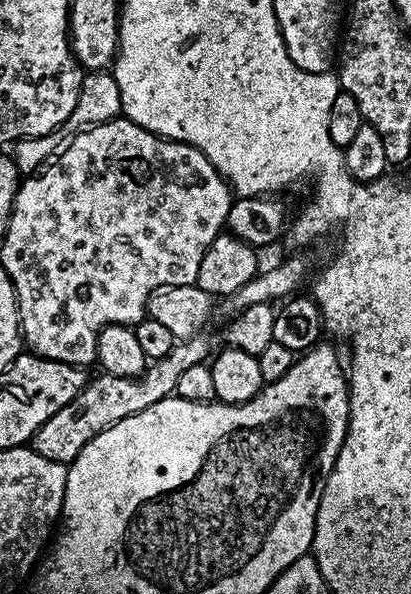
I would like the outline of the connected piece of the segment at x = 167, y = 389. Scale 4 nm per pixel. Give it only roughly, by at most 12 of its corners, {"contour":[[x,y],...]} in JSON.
{"contour":[[200,332],[142,377],[97,373],[29,443],[74,462],[113,424],[172,397],[212,357]]}

